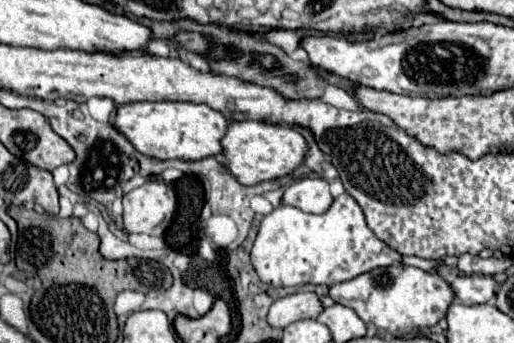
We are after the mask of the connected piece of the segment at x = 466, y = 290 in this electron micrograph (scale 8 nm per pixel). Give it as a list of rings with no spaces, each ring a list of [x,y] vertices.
[[[459,276],[451,282],[457,298],[471,306],[471,304],[487,304],[495,300],[497,282],[491,276]]]

